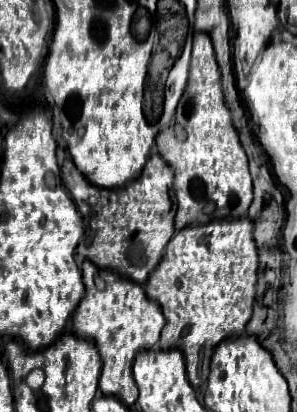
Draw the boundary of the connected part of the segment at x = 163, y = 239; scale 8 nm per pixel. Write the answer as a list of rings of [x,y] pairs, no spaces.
[[[153,152],[135,182],[127,184],[123,190],[105,190],[81,178],[73,160],[67,158],[61,166],[61,182],[71,194],[85,224],[85,236],[77,248],[77,256],[93,262],[97,268],[111,268],[111,272],[145,286],[149,274],[163,258],[167,242],[175,234],[175,202],[171,198],[173,174],[165,160]]]

